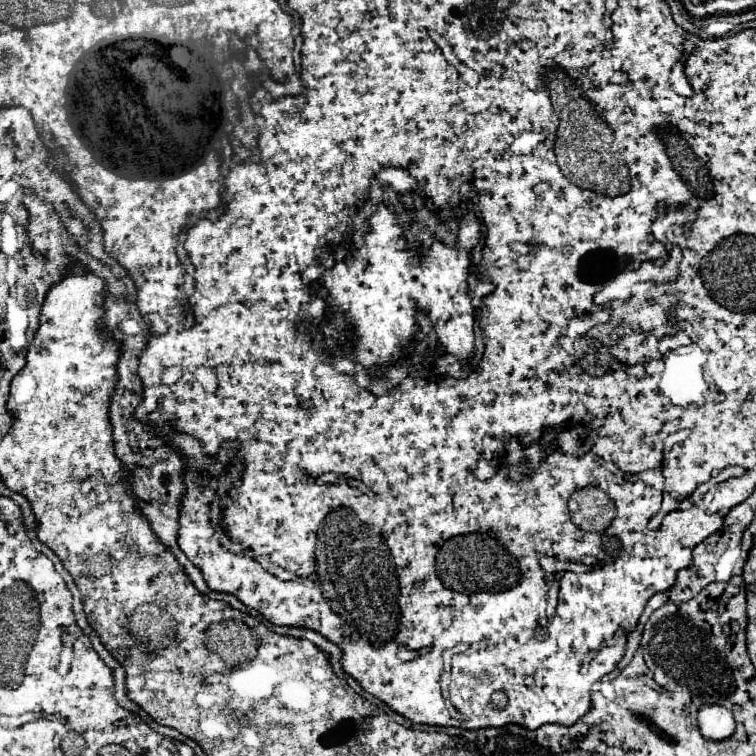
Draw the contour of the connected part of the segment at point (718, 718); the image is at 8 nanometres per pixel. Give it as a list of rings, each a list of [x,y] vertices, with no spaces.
[[[704,705],[698,711],[698,725],[704,737],[720,741],[734,733],[734,715],[722,705]]]

